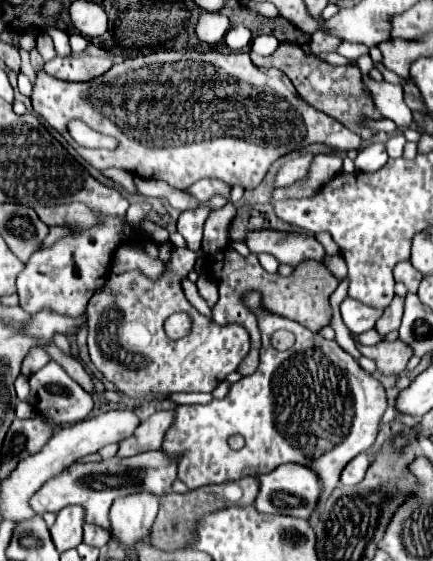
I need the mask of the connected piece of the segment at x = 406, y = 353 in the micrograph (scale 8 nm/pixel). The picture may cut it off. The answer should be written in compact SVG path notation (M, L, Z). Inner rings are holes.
M385 339L373 347L357 345L357 349L361 351L361 355L373 359L377 365L377 371L383 373L385 377L397 377L399 373L403 373L409 357L413 355L411 349L407 349L407 345L403 345L401 341L389 343Z

